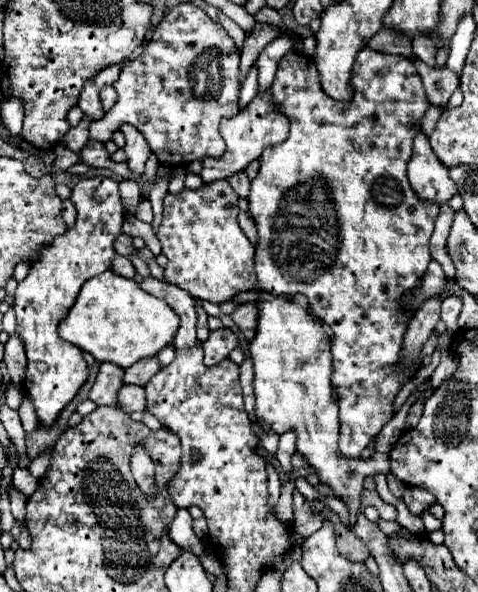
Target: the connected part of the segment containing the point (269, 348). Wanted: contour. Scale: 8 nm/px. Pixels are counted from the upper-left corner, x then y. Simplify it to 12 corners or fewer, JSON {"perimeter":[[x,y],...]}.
{"perimeter":[[260,291],[250,341],[256,417],[362,513],[386,453],[338,449],[330,337],[294,301]]}

